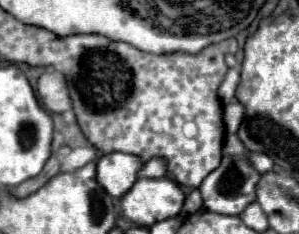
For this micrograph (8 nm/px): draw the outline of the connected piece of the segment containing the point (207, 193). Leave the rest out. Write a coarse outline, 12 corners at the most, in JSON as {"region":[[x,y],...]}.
{"region":[[233,133],[199,187],[205,209],[241,215],[261,173]]}

